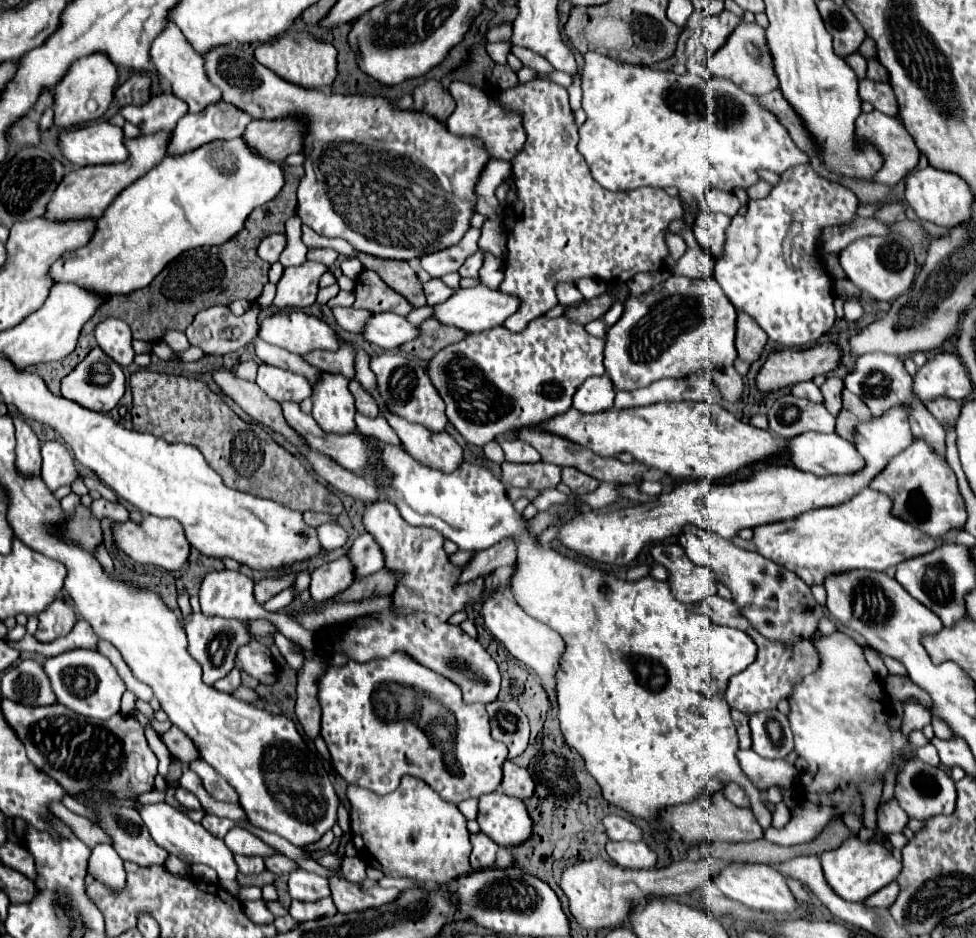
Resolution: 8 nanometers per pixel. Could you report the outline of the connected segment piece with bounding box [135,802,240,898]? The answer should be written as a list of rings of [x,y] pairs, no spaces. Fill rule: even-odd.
[[[135,802],[137,812],[141,814],[143,822],[147,824],[153,840],[165,848],[169,854],[179,856],[183,862],[187,864],[207,864],[213,870],[217,870],[219,874],[219,884],[229,892],[230,895],[237,898],[240,885],[236,881],[236,874],[238,872],[235,860],[231,850],[225,846],[223,840],[211,836],[201,824],[193,822],[191,818],[187,818],[183,812],[179,812],[177,808],[169,806],[167,802],[159,802],[159,804],[137,804]]]

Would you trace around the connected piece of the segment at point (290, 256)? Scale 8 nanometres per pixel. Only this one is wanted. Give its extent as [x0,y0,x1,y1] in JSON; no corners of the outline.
[279,216,307,268]

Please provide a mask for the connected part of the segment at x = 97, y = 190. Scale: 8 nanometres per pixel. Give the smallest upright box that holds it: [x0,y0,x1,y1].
[47,132,169,220]

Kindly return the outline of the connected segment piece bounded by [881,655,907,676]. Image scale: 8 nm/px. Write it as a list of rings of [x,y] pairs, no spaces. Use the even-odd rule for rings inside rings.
[[[881,656],[883,658],[883,664],[887,666],[887,670],[889,670],[889,674],[899,674],[899,676],[907,676],[907,668],[899,662],[899,660],[895,660],[895,658],[889,658],[889,656]]]

